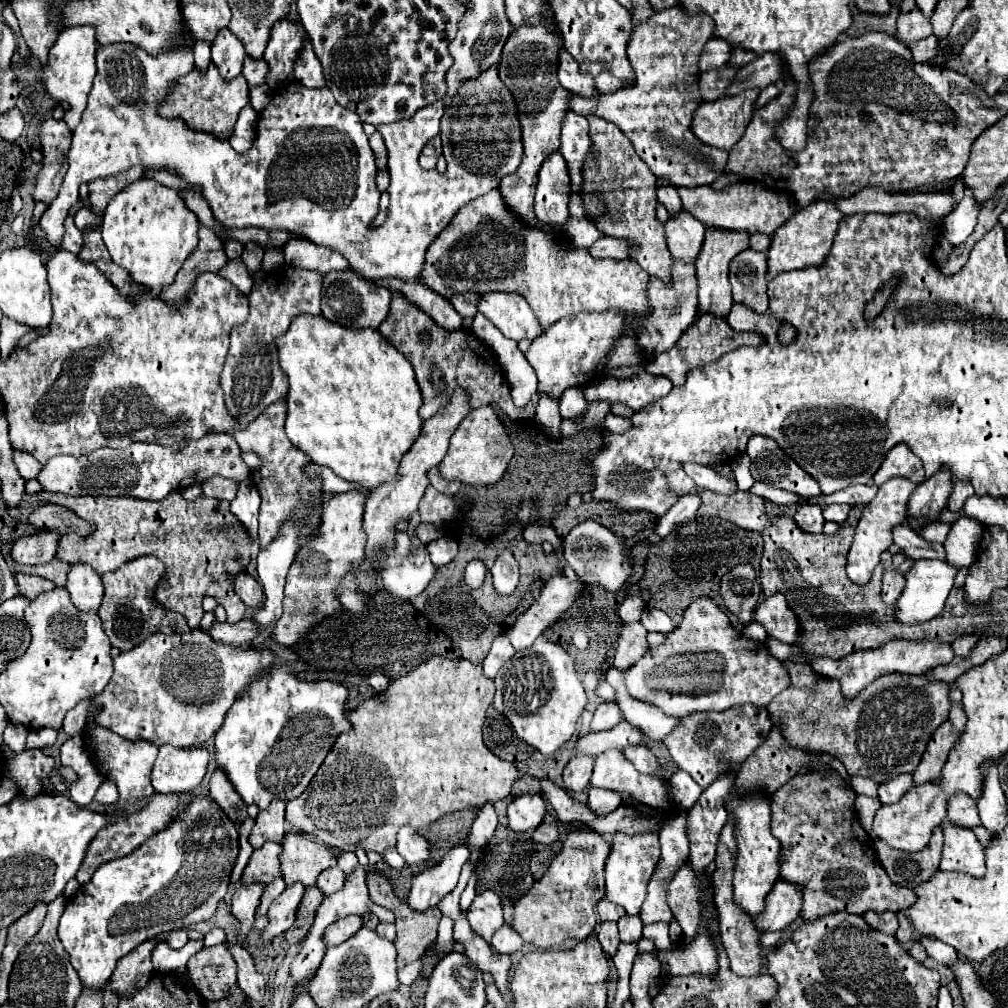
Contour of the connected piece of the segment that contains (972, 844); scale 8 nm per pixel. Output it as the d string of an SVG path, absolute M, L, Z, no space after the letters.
M942 822L942 832L944 832L944 850L942 850L942 862L940 870L946 872L966 872L970 876L984 876L986 866L984 866L984 848L974 836L972 830L964 830L964 826L952 826L952 822Z

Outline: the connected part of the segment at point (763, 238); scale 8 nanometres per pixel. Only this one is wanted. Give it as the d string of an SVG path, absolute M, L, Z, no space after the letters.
M752 234L750 236L750 248L758 250L758 252L768 252L770 246L770 236L766 234Z

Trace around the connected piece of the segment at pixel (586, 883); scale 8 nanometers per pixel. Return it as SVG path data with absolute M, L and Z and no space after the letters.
M570 828L562 852L552 860L546 874L514 904L510 926L540 950L548 950L570 938L584 940L598 924L594 908L604 898L604 864L610 848L610 842L600 834L586 828Z

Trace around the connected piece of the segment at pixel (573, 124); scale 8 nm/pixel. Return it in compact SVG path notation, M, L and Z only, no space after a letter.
M568 110L562 122L560 154L564 156L568 174L572 178L572 194L578 194L582 186L582 166L590 154L590 136L586 118L580 118L580 114L574 114L572 110Z

